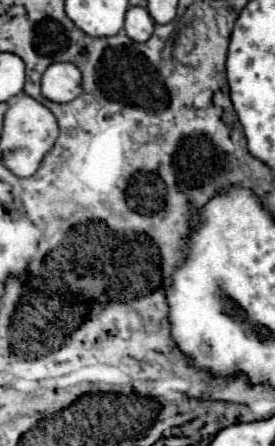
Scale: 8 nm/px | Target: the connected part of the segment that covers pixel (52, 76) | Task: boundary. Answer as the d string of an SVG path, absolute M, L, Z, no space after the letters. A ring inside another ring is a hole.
M52 63L42 75L42 95L56 103L68 103L82 91L82 73L74 63Z

